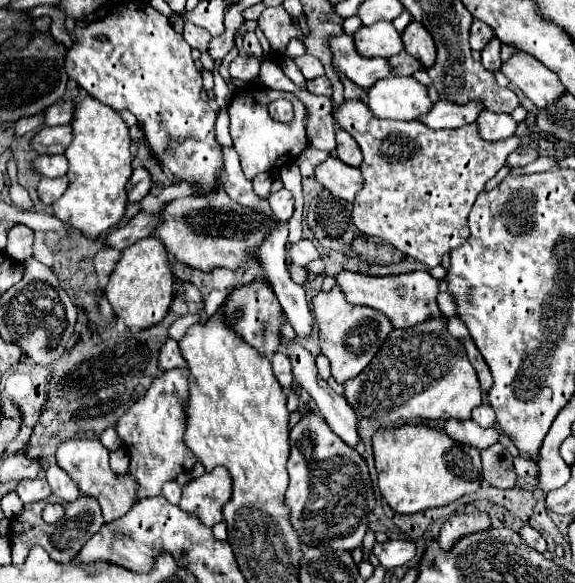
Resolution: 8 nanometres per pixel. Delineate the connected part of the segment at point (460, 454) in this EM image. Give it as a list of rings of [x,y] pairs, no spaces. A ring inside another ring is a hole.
[[[401,425],[375,431],[373,455],[381,495],[393,511],[403,515],[449,505],[467,493],[475,493],[483,481],[479,449],[455,443],[429,425]]]

